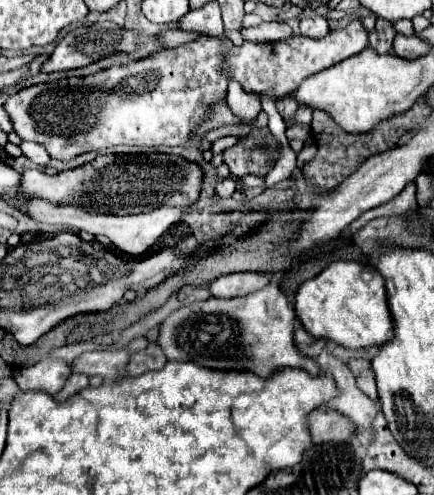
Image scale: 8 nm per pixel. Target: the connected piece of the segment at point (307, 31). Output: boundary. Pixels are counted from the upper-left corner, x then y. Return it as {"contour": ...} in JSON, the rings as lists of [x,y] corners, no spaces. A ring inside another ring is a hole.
{"contour":[[[314,17],[314,19],[302,19],[300,21],[300,35],[304,35],[304,37],[320,39],[320,37],[326,37],[328,31],[330,31],[328,21],[324,17]]]}

